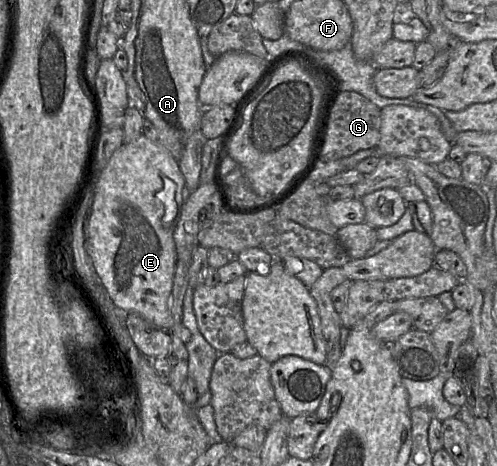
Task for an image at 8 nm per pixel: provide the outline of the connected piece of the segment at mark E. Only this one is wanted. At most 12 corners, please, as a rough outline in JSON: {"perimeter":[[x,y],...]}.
{"perimeter":[[143,134],[93,184],[86,250],[115,305],[164,330],[178,161]]}

